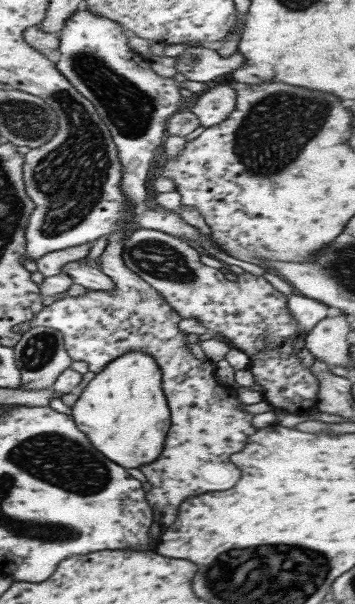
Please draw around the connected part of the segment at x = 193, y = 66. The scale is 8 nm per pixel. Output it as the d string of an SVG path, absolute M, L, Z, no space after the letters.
M188 46L175 59L176 72L182 73L187 80L204 83L216 76L234 72L245 64L245 58L238 51L224 58L212 49L198 46Z

